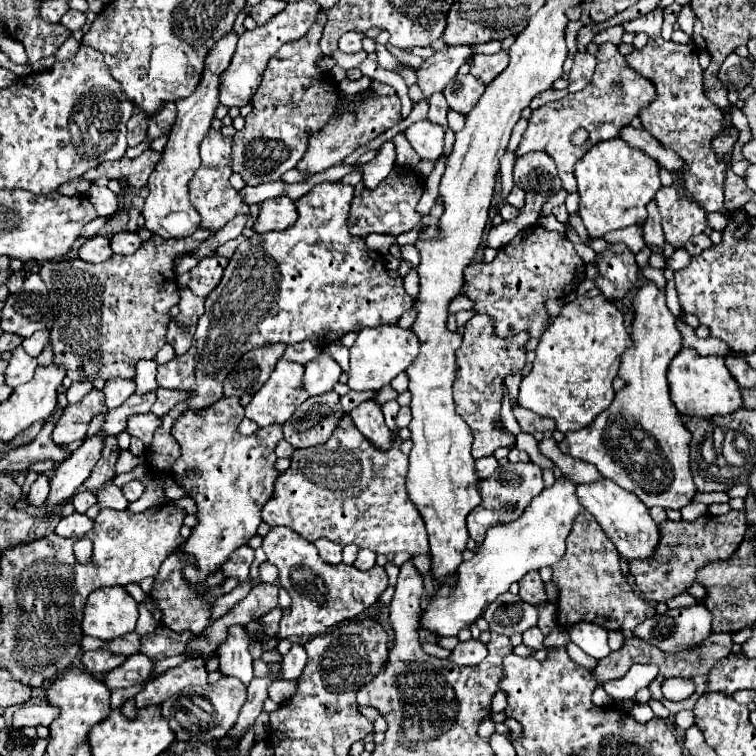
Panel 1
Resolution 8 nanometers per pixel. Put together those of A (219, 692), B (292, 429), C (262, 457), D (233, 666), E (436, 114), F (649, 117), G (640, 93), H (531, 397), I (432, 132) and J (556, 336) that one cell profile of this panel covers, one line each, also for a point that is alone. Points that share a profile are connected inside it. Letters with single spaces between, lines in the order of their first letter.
A
B
C
D
E
F
G
H J
I

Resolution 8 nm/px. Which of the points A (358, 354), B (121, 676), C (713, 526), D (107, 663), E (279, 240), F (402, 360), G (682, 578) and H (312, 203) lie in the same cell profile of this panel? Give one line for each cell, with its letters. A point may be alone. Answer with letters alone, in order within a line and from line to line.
A F
B
C G
D
E H

